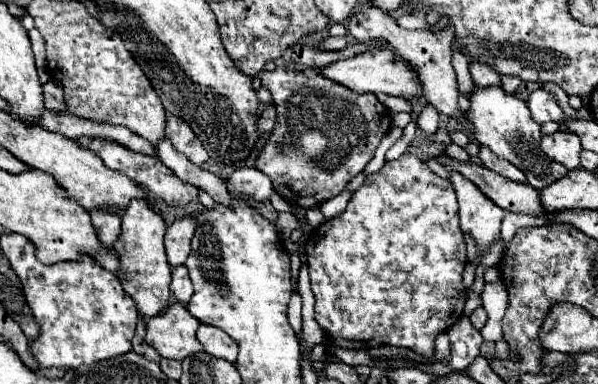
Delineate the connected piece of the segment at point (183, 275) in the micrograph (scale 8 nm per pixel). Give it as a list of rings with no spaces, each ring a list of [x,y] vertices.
[[[177,266],[171,270],[171,276],[173,276],[173,282],[171,282],[171,292],[173,296],[187,304],[189,298],[193,296],[193,284],[191,284],[191,278],[187,274],[187,268],[185,266]]]

